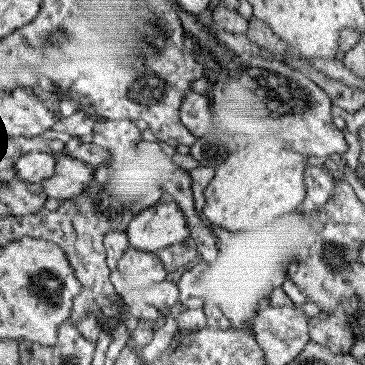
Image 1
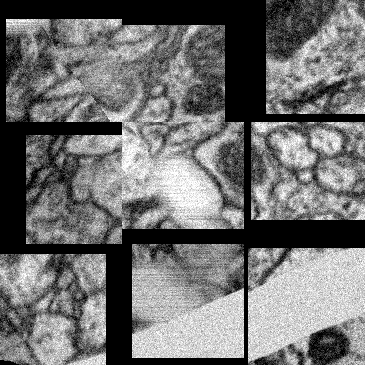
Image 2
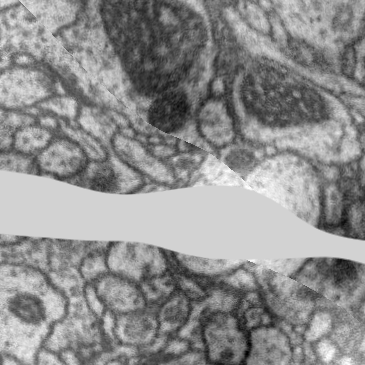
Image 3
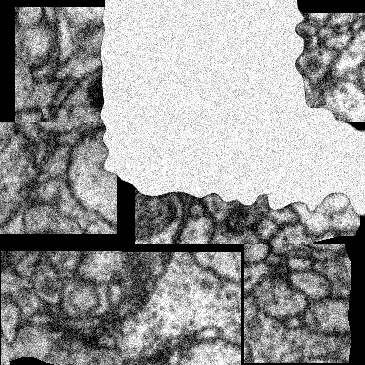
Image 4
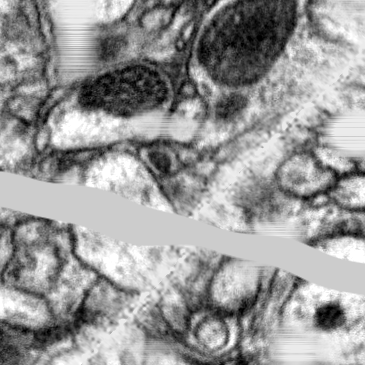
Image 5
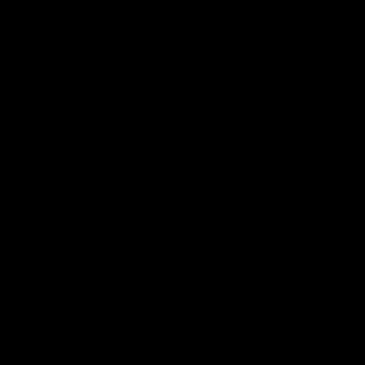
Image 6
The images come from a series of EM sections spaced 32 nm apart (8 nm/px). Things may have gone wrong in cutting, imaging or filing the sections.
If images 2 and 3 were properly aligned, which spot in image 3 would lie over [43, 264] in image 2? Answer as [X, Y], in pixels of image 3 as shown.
[279, 289]

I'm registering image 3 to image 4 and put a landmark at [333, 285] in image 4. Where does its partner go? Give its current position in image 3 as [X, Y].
[13, 138]

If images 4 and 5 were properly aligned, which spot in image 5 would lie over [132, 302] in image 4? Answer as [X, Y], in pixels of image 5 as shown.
[259, 65]

